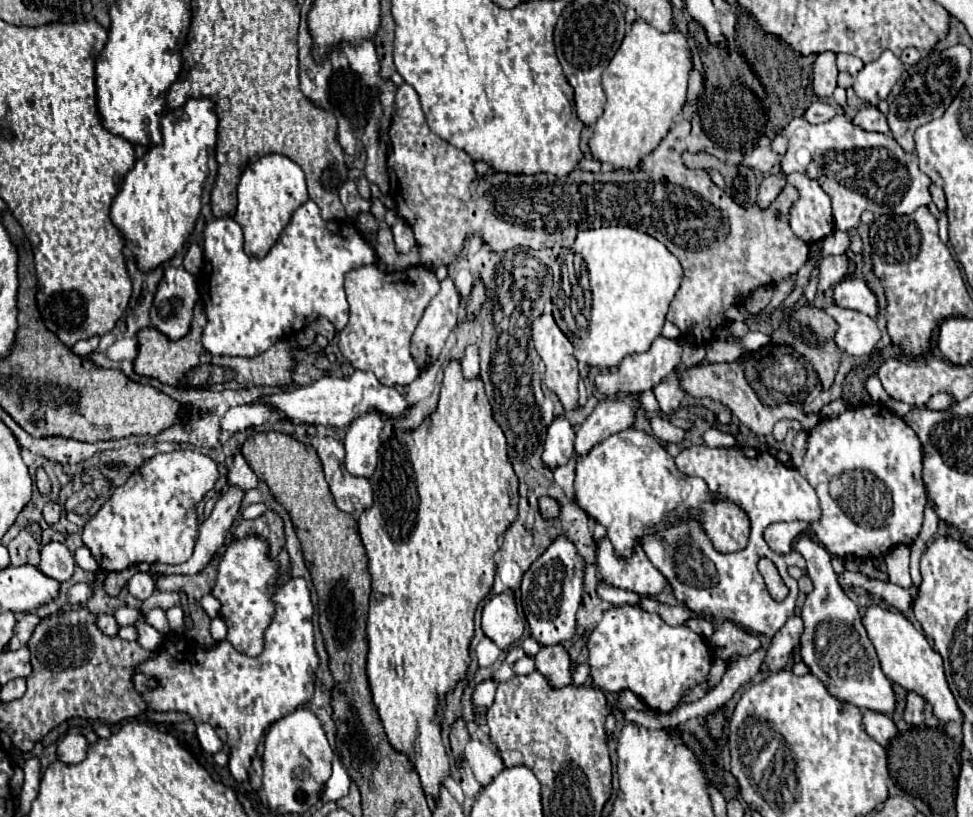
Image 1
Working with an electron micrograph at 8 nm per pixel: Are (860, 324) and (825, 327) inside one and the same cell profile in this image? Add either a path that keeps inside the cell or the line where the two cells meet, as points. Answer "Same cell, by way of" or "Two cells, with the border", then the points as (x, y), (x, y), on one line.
Two cells, with the border (825, 310), (837, 323), (837, 331), (834, 337), (835, 344), (844, 353)

